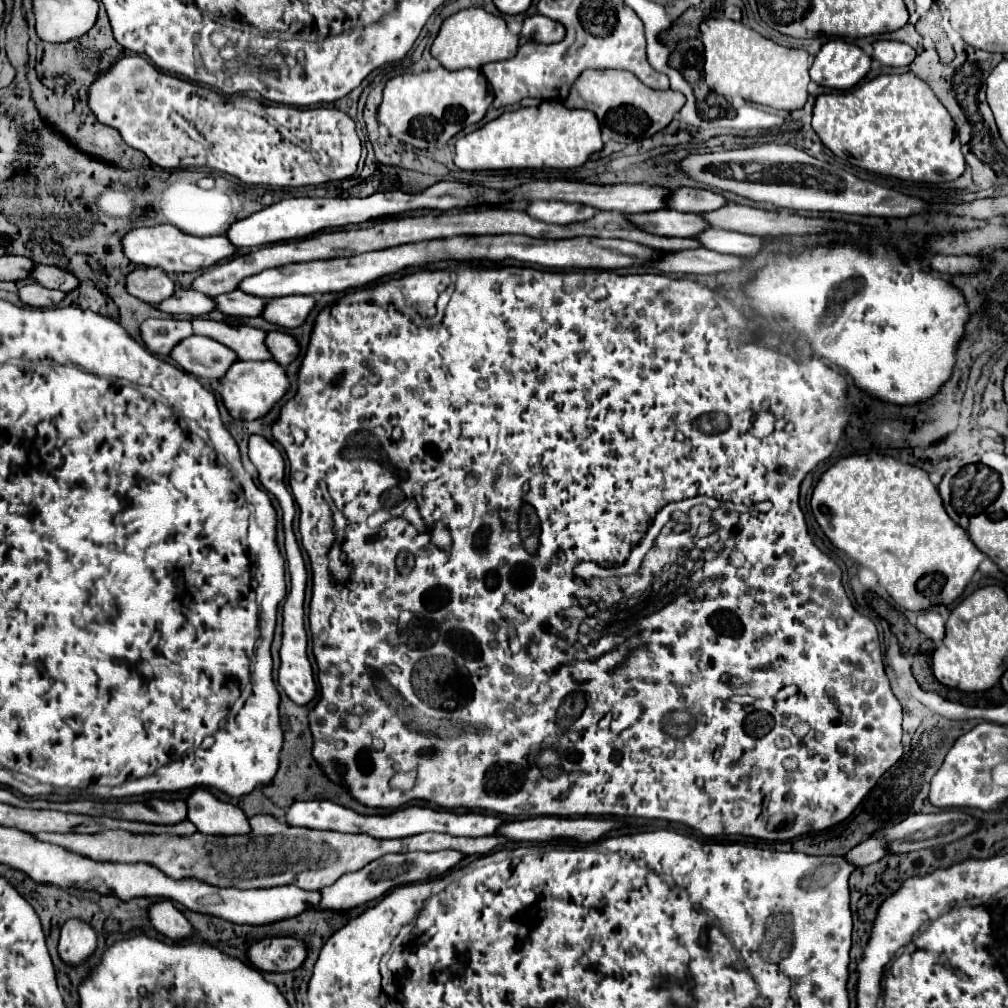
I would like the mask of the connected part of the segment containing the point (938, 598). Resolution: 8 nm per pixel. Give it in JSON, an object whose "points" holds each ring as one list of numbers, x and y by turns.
{"points":[[868,453,840,459,820,477,810,505,832,545,872,569,890,597,908,611,956,601,986,557,948,517,928,473,888,455]]}

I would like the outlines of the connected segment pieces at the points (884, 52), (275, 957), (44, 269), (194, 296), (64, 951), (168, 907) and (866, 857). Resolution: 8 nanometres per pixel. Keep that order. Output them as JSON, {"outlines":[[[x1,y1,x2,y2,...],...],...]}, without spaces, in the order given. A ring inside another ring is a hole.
{"outlines":[[[876,41,874,43,874,53,872,57,876,61,880,61,882,65,886,67,904,67,904,65,910,65,916,57,914,49,906,43,900,43,900,41]],[[266,937,248,951,248,961,258,971,284,973,298,969,306,959,306,945,294,937]],[[48,265,32,267,32,279,48,289,60,289,64,293,72,291,78,285,78,279,72,273,68,273,60,267,52,267,52,265,50,267]],[[176,287,174,295,166,299,164,303,154,305,158,311,168,315,202,315,214,311,214,301,208,295,202,295,192,289,180,289]],[[70,919,64,923,58,941,58,955,68,965,78,965,86,961,96,951,96,933,90,925]],[[160,901,150,907,150,919,152,927,162,933,164,937,172,941,186,941,194,935,194,927,186,921,186,917,170,903,170,901]],[[870,837,866,839,864,843,856,845,854,849,850,849,844,857,854,865,854,867,866,867,870,863,876,863,880,861,884,855,888,855,886,849,886,841,882,837]]]}

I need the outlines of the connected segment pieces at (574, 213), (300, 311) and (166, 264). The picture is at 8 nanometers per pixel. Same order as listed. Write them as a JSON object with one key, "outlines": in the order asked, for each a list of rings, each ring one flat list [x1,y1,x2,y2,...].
{"outlines":[[[532,201,528,205,528,215,544,223,574,223,584,221,596,215,598,209,582,203,564,203,564,201]],[[288,295,288,297,268,299,264,305,264,315,260,317,266,319,268,323,294,329,306,321,314,303,316,299,312,295]],[[156,225,156,227,136,227,122,237,122,251,134,263,142,267,160,267,168,275,172,273,192,273,206,267,212,267,220,259,232,257,238,249,224,237,196,237,180,231,174,225]]]}

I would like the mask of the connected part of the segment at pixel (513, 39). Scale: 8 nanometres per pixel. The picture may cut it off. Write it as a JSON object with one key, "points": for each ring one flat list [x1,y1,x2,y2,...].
{"points":[[480,7,464,9,450,15,442,27,438,37,432,43,432,57,436,57,446,69,480,69,492,61,504,61,514,57,518,51,518,37,508,33,506,21,498,15,490,15]]}

